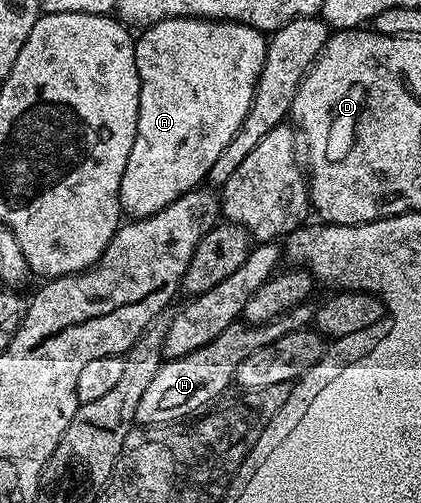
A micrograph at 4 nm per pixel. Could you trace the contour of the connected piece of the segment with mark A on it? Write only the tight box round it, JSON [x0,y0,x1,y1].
[120,19,267,219]

